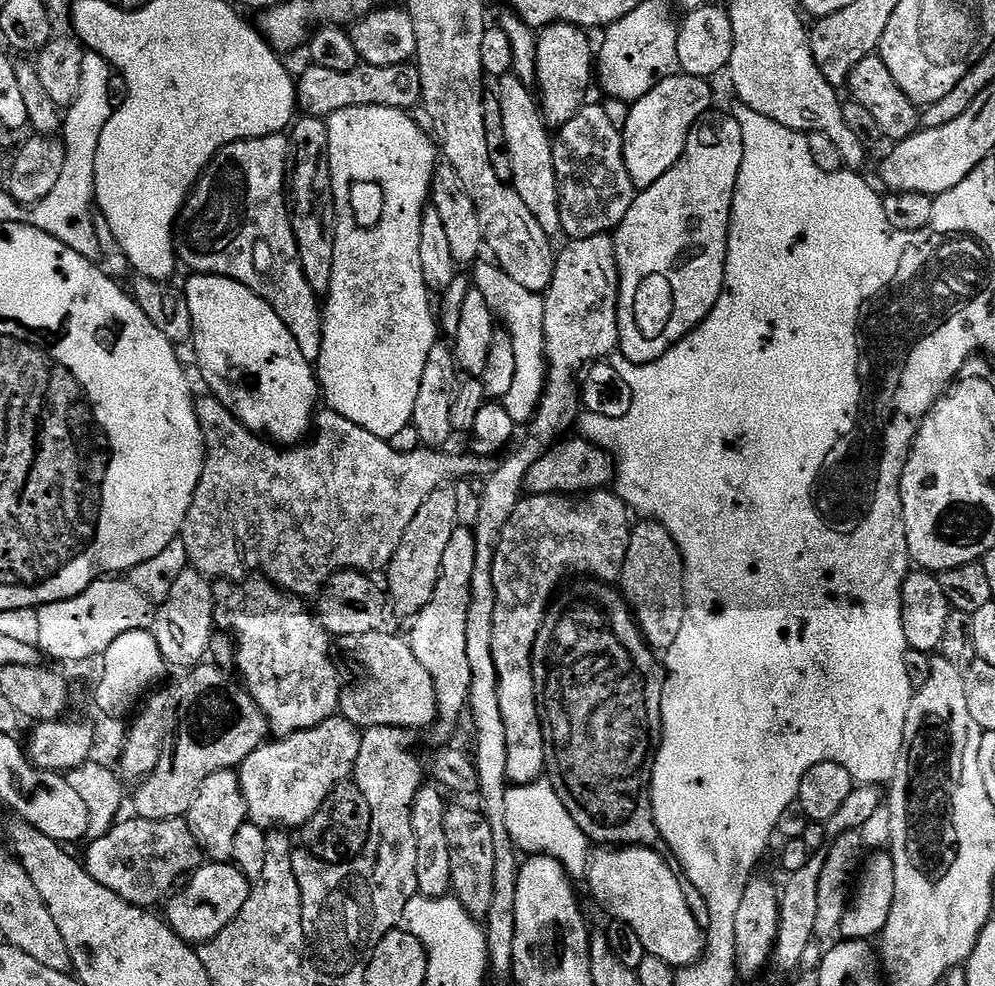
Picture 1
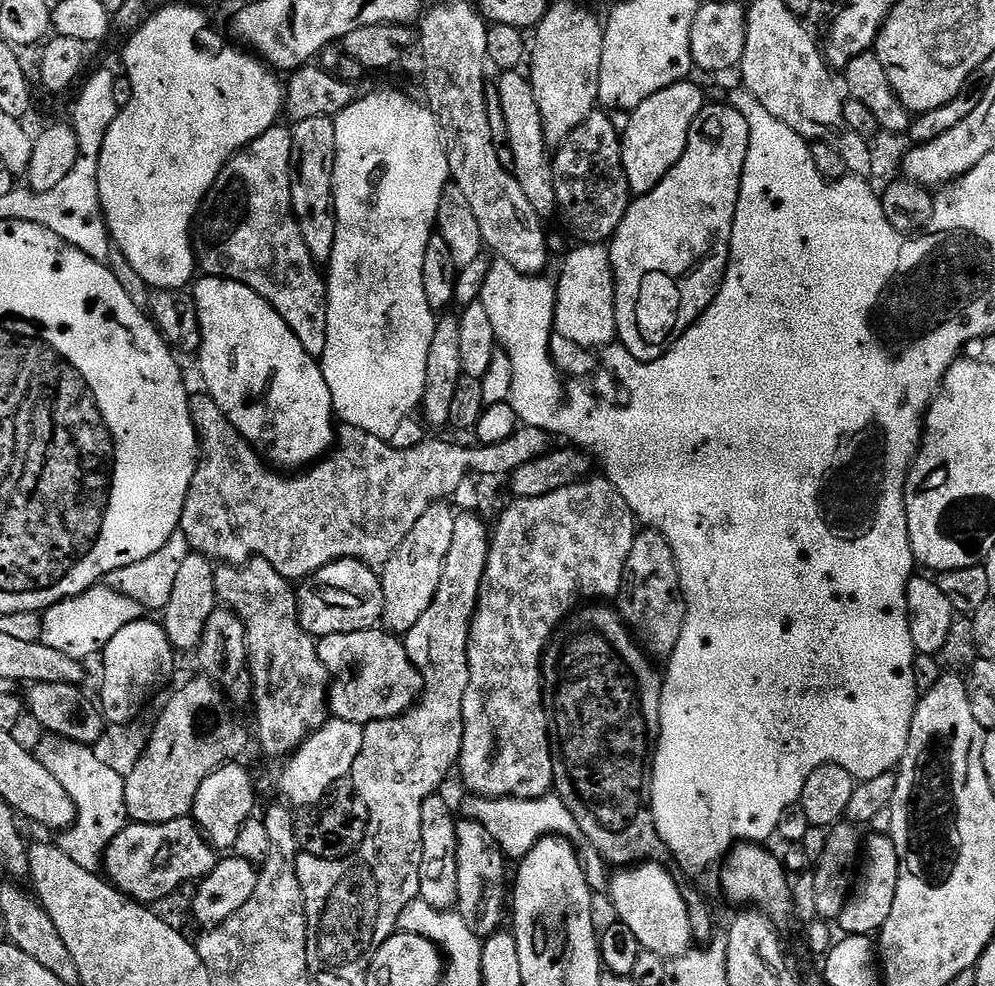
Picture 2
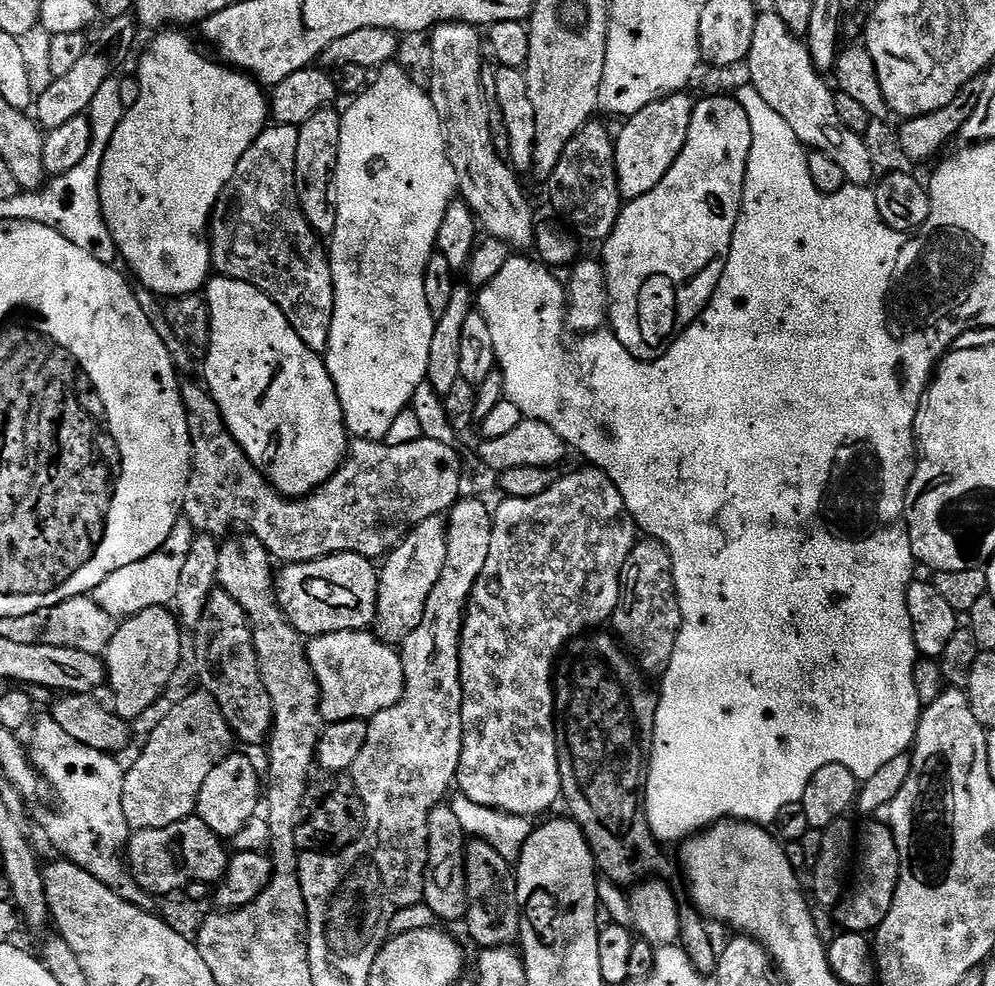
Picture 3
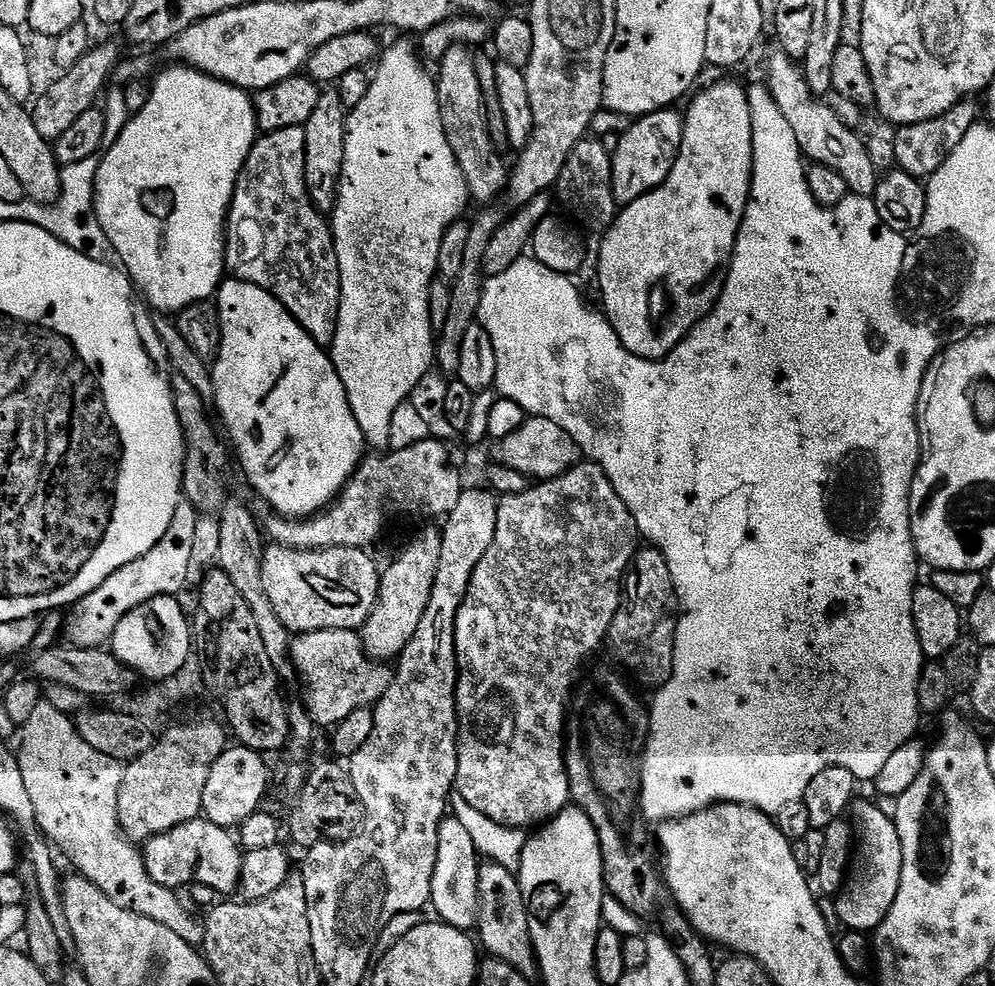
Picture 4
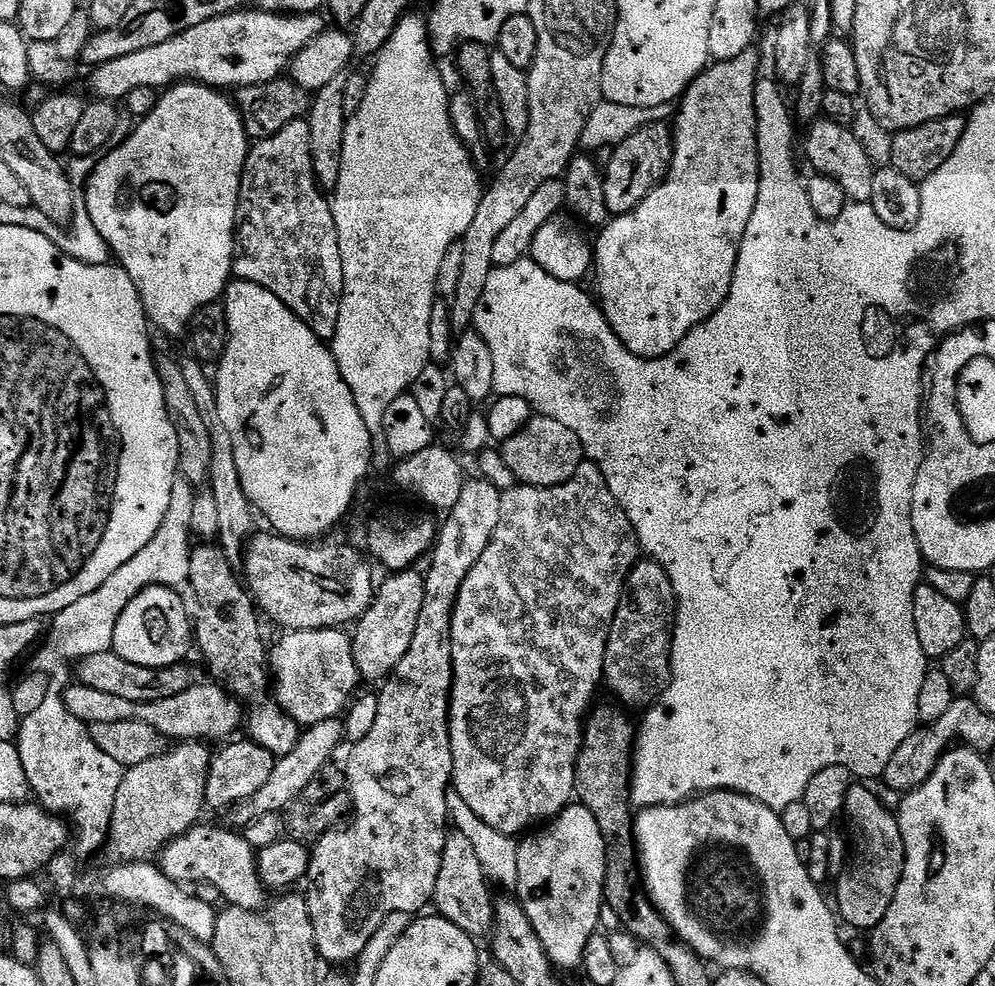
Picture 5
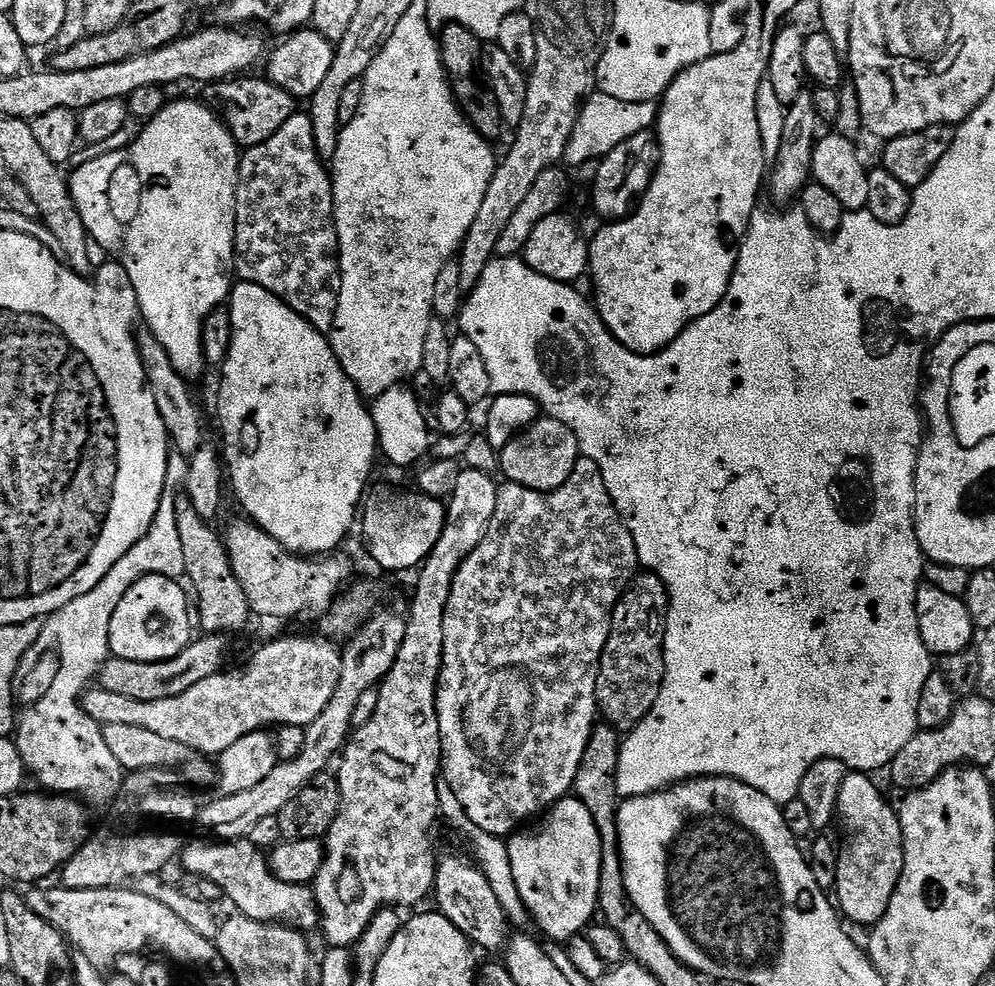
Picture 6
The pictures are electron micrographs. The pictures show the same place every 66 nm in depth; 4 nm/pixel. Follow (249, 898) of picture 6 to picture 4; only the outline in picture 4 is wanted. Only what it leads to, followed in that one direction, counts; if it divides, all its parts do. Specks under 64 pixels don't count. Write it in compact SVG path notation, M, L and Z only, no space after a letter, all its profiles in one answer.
M197 818L182 826L174 826L174 830L146 841L142 851L150 878L173 890L183 889L192 883L212 886L219 894L235 893L239 889L244 852L229 829L209 820Z

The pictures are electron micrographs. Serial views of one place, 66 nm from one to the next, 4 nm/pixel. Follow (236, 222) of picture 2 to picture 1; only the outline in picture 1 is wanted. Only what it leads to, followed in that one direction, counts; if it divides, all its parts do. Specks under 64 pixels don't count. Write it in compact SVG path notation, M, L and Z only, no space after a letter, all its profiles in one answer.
M287 135L263 136L260 140L239 140L228 144L200 173L196 187L188 193L180 218L174 229L176 254L192 274L225 276L242 282L254 294L258 294L286 322L286 330L294 334L302 358L315 362L322 350L324 318L318 293L306 280L300 265L298 242L292 229L290 196L286 189L290 184L290 140Z

